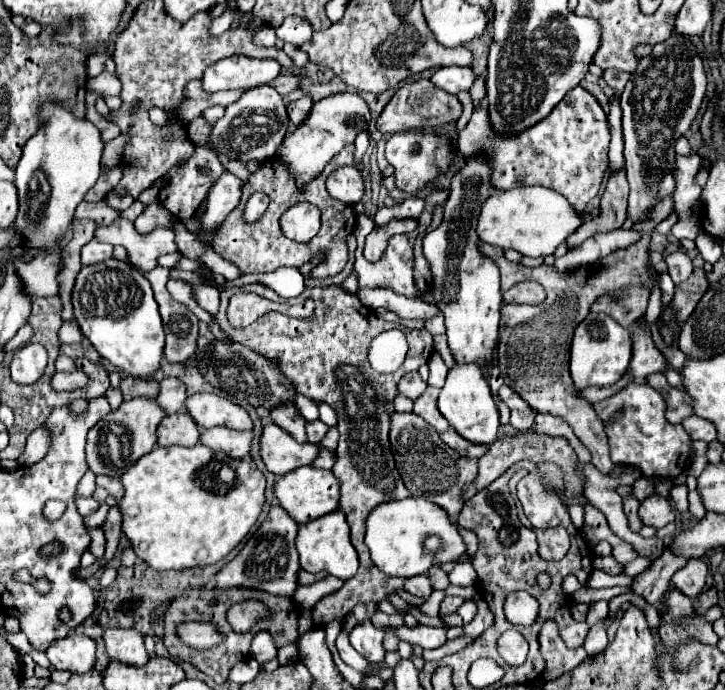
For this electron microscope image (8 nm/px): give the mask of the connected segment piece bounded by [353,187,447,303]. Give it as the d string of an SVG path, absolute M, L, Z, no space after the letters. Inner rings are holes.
M433 189L427 199L425 199L425 211L421 213L421 217L418 220L418 226L415 231L411 233L403 233L403 235L393 235L383 257L375 263L369 263L365 257L363 257L363 245L357 243L357 249L355 249L355 275L357 275L357 281L359 281L359 289L391 289L395 291L397 295L405 295L405 297L421 297L425 301L431 301L433 303L433 295L431 293L419 293L415 289L415 283L413 283L413 241L420 233L425 232L425 229L429 227L431 223L431 211L433 211L433 205L443 205L447 199L447 191L445 189Z

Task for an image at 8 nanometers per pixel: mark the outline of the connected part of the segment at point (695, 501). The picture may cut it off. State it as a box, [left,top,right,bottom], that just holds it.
[689,491,705,521]

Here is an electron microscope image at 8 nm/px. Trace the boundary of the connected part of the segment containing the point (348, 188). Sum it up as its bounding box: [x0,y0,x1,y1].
[329,167,365,205]

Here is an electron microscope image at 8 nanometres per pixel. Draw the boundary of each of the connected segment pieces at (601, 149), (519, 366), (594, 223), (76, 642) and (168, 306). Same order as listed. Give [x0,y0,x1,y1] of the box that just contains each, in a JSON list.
[[457,87,611,213],[479,197,674,473],[567,171,629,249],[45,633,95,673],[137,265,199,363]]

